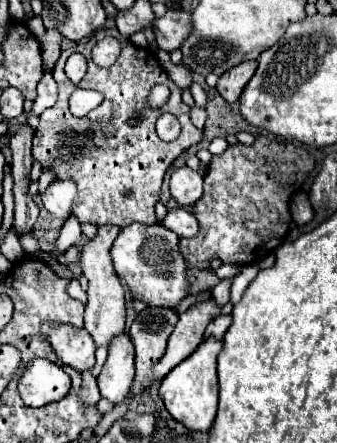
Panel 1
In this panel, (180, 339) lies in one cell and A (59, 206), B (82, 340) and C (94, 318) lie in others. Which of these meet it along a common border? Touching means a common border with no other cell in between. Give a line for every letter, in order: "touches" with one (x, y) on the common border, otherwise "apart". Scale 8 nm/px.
A: apart
B: apart
C: apart

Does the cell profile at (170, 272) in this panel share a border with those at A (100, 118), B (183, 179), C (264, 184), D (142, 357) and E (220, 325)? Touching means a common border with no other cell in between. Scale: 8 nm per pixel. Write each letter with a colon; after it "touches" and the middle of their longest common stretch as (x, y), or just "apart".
A: touches (139, 222)
B: apart
C: touches (182, 253)
D: touches (161, 306)
E: apart

